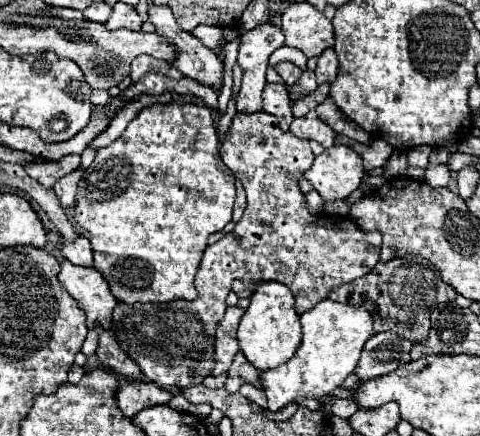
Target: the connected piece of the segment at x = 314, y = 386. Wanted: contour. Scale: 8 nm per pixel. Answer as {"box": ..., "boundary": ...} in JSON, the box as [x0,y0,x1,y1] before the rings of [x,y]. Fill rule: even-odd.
{"box":[261,299,375,411],"boundary":[[[323,299],[315,309],[301,315],[303,341],[297,353],[283,365],[263,371],[261,385],[267,395],[269,411],[279,411],[297,397],[319,399],[339,387],[357,367],[361,351],[369,337],[375,335],[371,313],[357,305],[343,305]]]}

